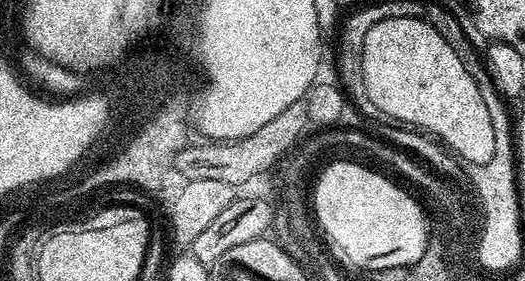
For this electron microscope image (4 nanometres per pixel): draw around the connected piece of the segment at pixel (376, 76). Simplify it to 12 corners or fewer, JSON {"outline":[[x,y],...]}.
{"outline":[[420,17],[368,31],[375,110],[488,155],[483,86]]}

